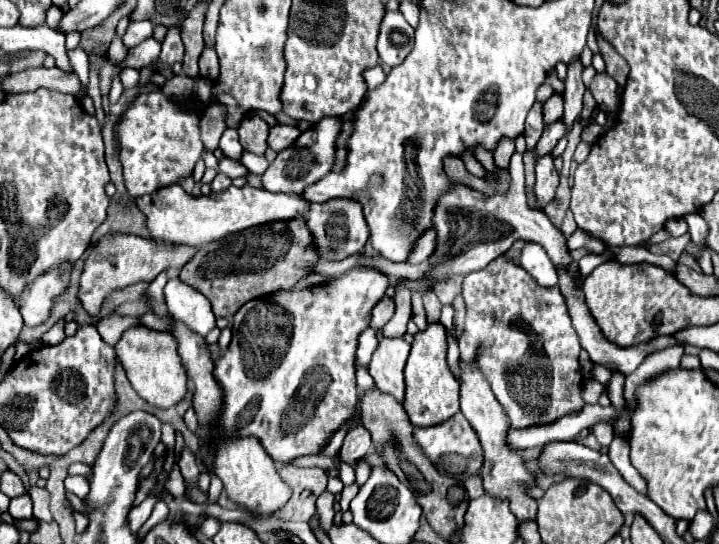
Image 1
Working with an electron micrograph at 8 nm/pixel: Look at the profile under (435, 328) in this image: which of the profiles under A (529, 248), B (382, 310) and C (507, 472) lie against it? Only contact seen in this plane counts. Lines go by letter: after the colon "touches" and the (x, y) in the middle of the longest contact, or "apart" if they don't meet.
A: apart
B: apart
C: touches (458, 397)

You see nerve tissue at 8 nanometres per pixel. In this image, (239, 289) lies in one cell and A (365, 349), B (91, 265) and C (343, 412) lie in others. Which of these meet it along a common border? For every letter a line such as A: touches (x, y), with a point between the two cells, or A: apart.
A: apart
B: touches (187, 262)
C: touches (263, 296)

